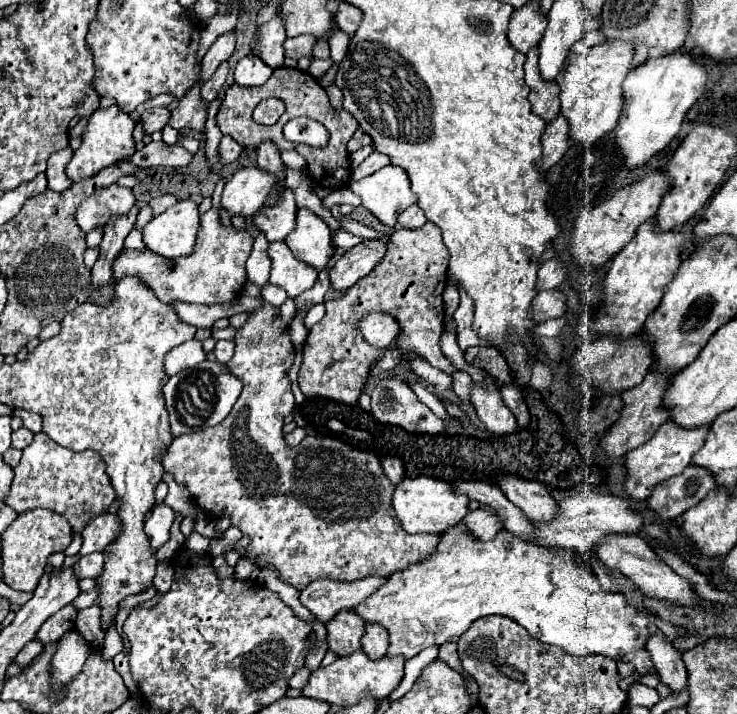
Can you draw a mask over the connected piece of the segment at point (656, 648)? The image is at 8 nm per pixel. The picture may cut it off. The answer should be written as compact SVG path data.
M650 633L650 657L654 661L654 667L660 673L660 681L666 683L672 691L680 691L686 687L688 675L682 661L682 653L672 647L672 643L662 637L662 633Z

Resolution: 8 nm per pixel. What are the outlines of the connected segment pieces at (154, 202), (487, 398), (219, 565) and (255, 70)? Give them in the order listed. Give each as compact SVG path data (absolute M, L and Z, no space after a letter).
M160 195L160 197L150 199L148 205L152 207L152 213L154 213L154 215L160 215L160 213L164 213L170 205L174 205L176 201L178 201L178 199L176 199L174 195Z
M488 377L488 387L486 389L480 389L474 383L472 405L474 405L480 421L486 425L486 429L492 435L510 435L510 433L518 431L516 417L502 403L500 391L498 391L498 387L496 387L496 383L494 383L492 377Z
M220 555L220 557L216 557L212 563L214 563L214 569L216 569L216 573L218 573L218 577L220 577L220 579L224 579L224 577L232 577L234 569L224 561L224 557L222 557L222 555Z
M244 57L234 69L234 79L242 87L264 85L272 75L272 69L258 57Z

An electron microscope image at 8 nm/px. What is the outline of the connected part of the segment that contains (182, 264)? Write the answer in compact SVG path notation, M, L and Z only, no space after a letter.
M216 209L206 211L200 217L200 233L198 245L192 255L174 259L174 265L168 267L164 259L148 249L134 251L124 249L114 261L114 281L126 275L140 275L140 279L154 289L160 301L186 301L186 303L202 303L202 305L222 305L238 299L246 285L246 269L244 263L252 249L252 237L248 231L236 231L234 227L222 227L218 223Z

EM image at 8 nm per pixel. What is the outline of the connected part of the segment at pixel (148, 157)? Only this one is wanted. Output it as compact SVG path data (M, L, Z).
M150 141L144 149L136 151L130 159L138 167L172 167L180 169L192 161L192 155L184 147L172 147L164 141Z

